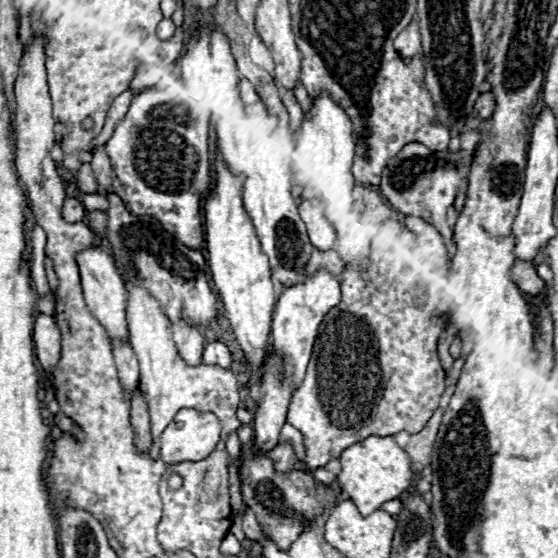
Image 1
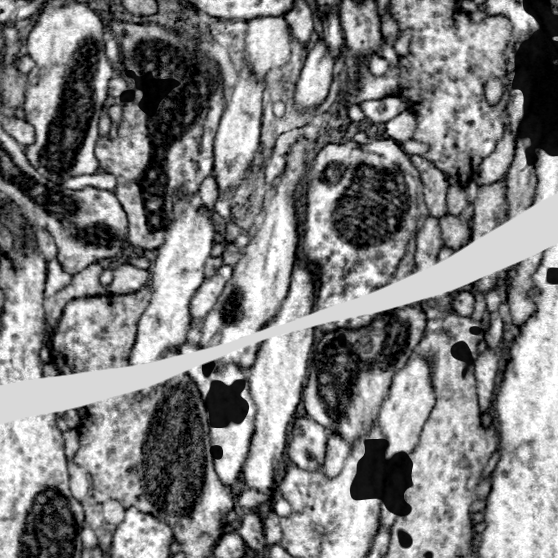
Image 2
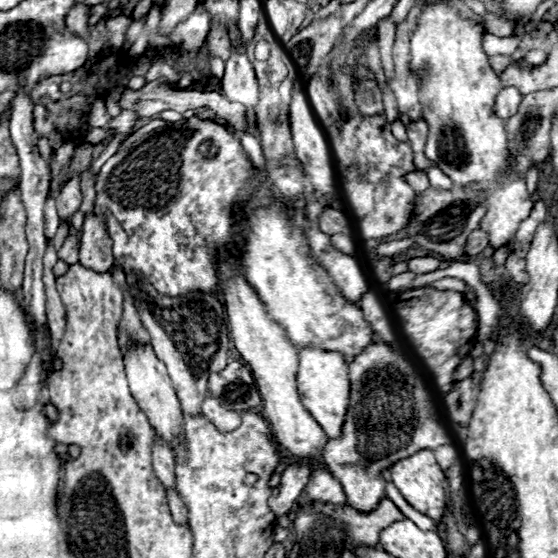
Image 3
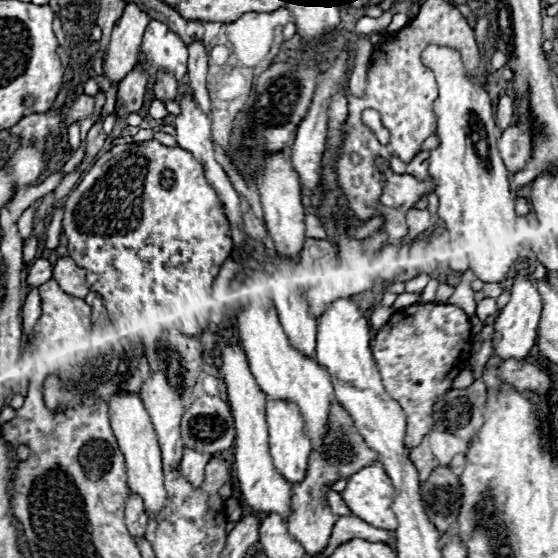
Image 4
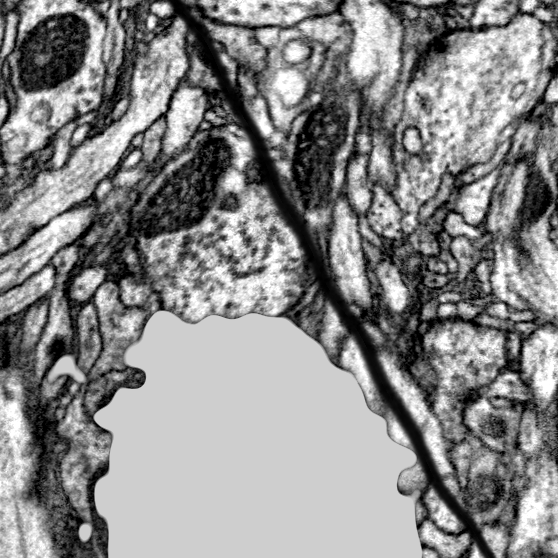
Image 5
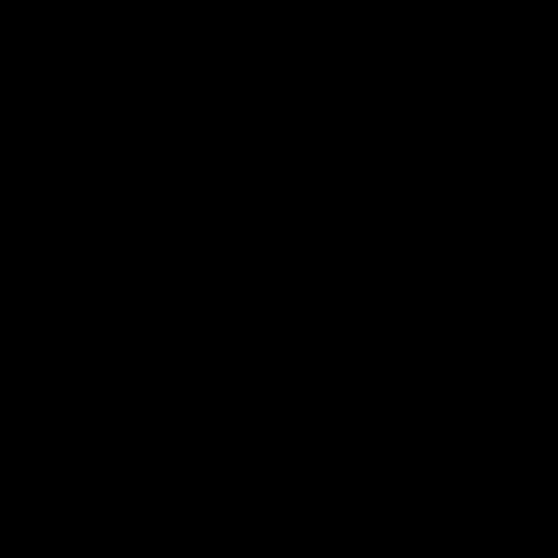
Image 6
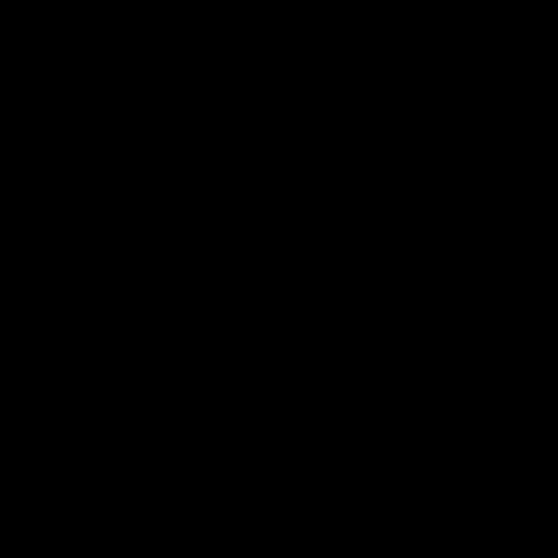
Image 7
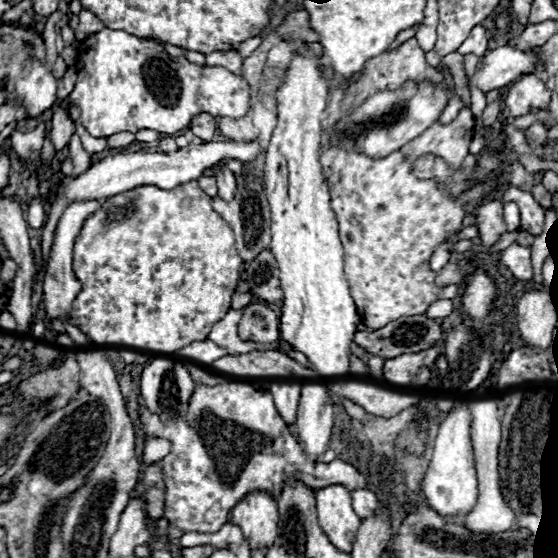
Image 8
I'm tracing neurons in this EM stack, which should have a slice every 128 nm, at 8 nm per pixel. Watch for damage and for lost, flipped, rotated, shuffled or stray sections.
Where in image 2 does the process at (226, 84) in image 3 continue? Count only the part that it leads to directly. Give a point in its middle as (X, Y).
(311, 87)

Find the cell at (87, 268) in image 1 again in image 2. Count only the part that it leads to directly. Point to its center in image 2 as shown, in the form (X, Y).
(409, 399)

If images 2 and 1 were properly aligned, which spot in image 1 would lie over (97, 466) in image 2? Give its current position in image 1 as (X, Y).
(423, 399)

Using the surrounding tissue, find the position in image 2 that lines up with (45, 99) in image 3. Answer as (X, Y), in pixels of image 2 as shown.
(491, 110)

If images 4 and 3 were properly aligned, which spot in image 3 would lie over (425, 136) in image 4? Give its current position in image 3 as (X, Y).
(430, 117)

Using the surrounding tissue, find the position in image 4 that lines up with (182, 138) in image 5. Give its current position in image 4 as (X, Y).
(110, 151)

